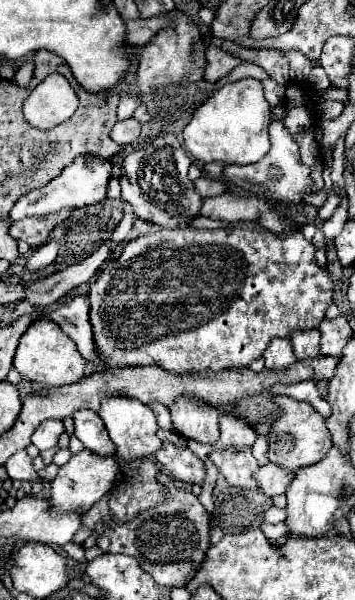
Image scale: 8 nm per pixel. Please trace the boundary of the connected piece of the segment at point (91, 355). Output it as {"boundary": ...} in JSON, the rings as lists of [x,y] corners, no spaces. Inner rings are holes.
{"boundary":[[[75,296],[73,300],[61,304],[57,310],[47,312],[45,316],[53,318],[61,326],[61,330],[73,338],[85,360],[101,364],[89,322],[89,302],[85,296]]]}

